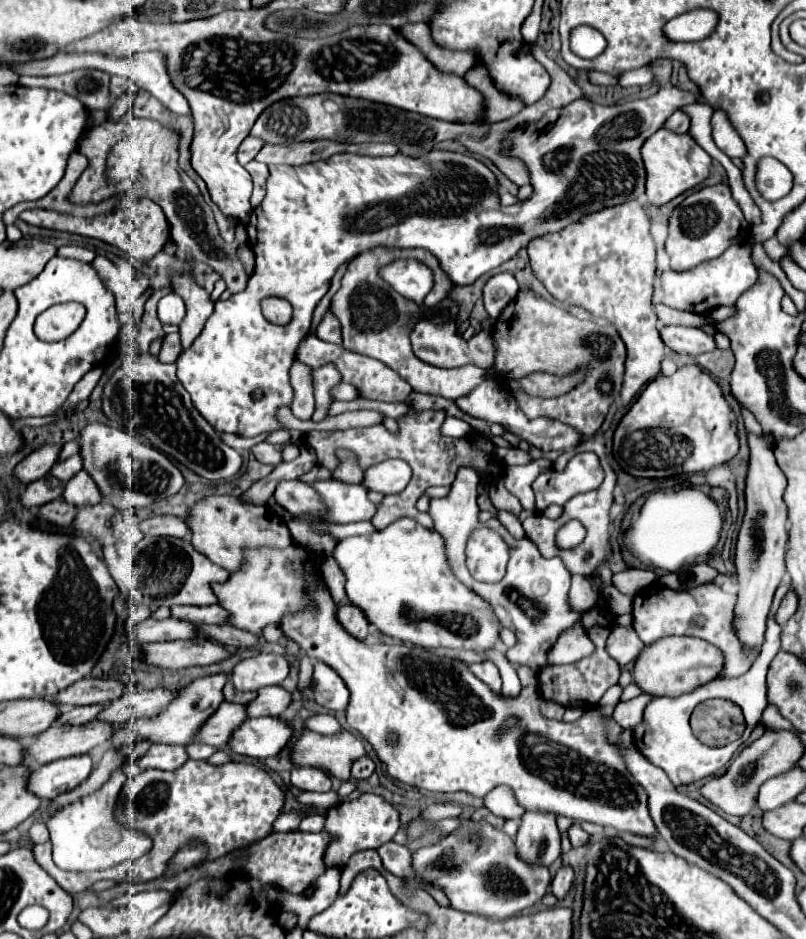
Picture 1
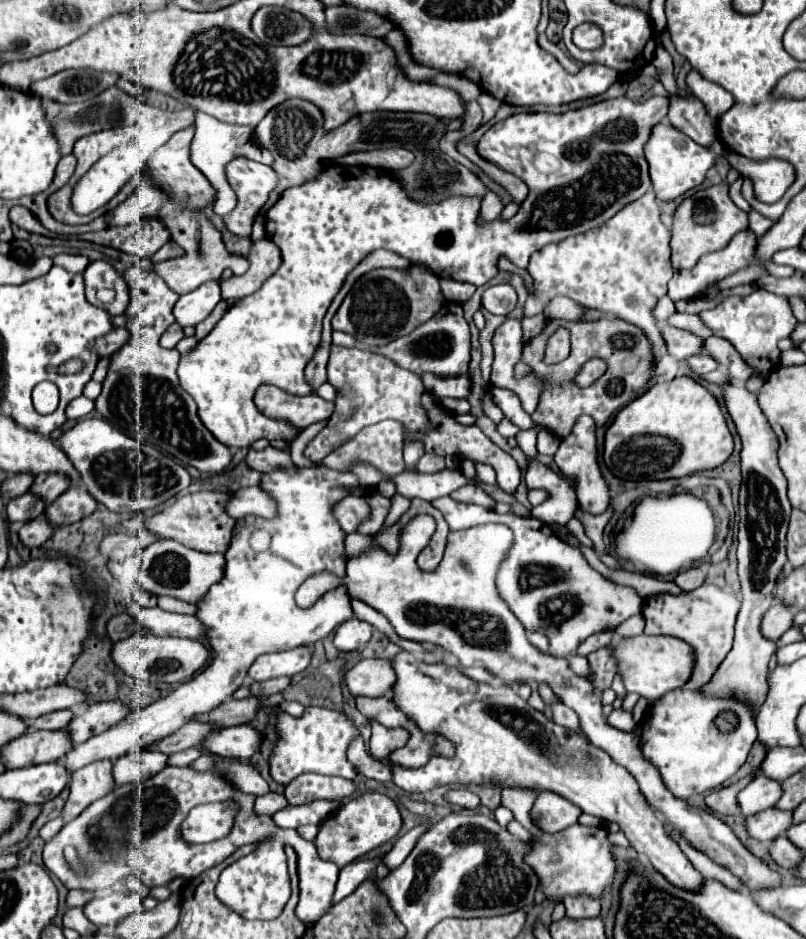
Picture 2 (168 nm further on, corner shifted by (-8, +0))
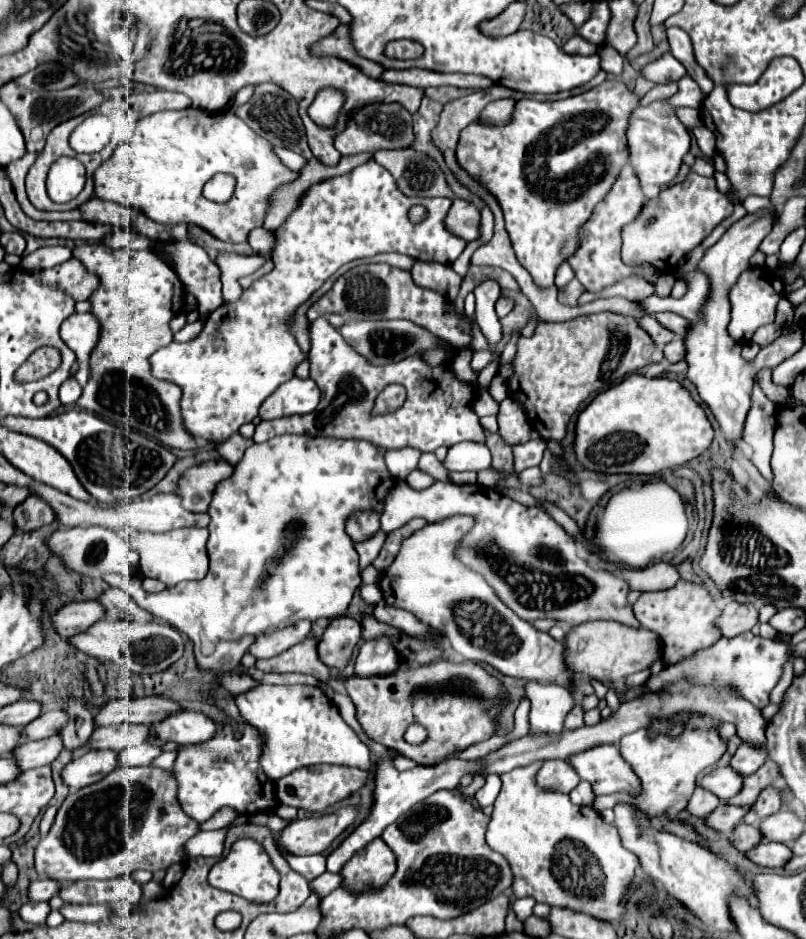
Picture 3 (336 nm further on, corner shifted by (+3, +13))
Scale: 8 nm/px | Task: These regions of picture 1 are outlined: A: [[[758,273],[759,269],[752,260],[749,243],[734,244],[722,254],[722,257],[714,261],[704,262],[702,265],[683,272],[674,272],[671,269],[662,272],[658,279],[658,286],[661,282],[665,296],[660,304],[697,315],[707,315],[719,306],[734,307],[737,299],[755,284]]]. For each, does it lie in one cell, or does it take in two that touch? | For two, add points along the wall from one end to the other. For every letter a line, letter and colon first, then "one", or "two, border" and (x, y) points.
A: one

